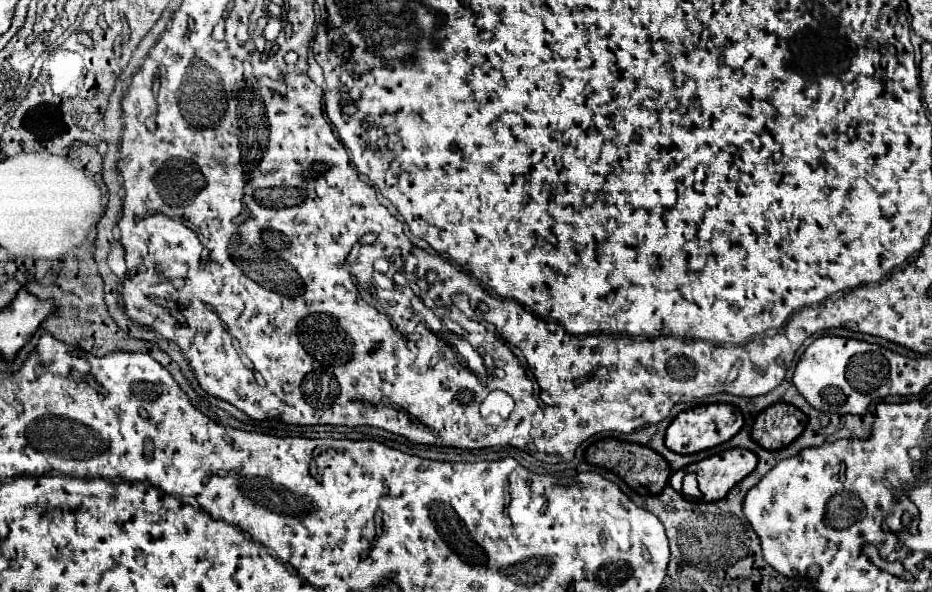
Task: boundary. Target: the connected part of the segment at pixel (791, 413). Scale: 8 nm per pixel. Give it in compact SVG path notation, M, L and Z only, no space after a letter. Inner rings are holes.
M774 403L756 417L752 425L752 439L770 451L784 449L802 435L806 421L806 415L794 405Z

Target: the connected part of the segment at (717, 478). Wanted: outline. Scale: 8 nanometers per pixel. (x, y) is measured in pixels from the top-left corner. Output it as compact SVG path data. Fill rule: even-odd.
M726 449L720 455L702 459L684 469L678 469L670 477L670 485L680 493L684 475L694 471L698 475L698 487L704 501L716 501L728 495L728 491L742 481L758 465L758 455L748 449Z

